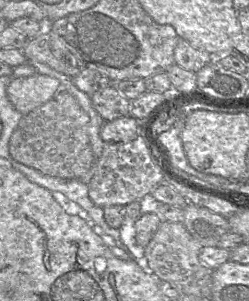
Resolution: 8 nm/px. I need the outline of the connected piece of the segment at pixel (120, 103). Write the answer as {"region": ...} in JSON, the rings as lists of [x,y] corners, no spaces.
{"region":[[[116,84],[95,92],[90,98],[94,109],[105,122],[130,116],[131,101],[120,93]]]}

